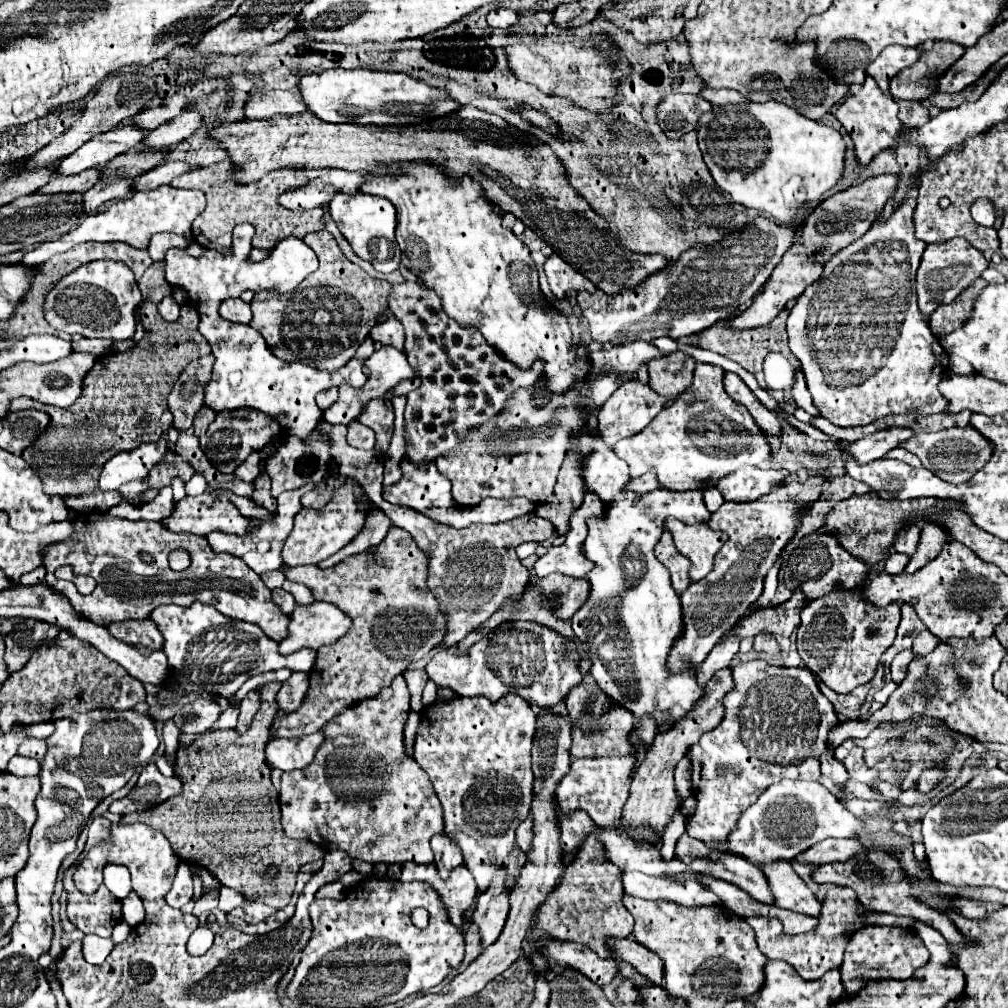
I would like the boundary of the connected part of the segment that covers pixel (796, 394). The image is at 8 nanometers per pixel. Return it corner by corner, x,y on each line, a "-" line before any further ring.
797,366
797,376
795,376
795,382
793,382
793,388
791,388
791,394
793,394
793,400
799,408
803,408
805,412
809,412
811,416
821,416
819,410
815,408
813,400
811,400
811,394
807,392
807,382
803,380
803,372
801,368

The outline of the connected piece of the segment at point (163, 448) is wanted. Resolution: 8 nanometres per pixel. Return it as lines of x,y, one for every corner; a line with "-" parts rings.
159,440
155,442
143,442
137,448
129,452
119,452
117,456
109,458
99,476
99,488
105,490
117,490
119,486
133,482
133,480
143,480
147,478
149,470
163,458
167,452
167,442

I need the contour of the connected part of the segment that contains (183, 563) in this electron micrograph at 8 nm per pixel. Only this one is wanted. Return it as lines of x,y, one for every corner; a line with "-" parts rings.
178,548
171,552
171,556
169,556
169,566
173,568
173,570
177,570
177,572
181,572
181,570
185,570
187,566
189,566
189,554
185,552
185,550

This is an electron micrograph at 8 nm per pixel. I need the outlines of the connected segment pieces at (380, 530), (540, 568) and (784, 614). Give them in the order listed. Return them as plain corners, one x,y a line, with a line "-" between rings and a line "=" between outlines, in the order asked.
372,504
371,510
367,514
365,528
349,543
345,548
341,548
335,556
323,560
319,568
331,568
339,562
343,562
347,556
358,554
377,546
386,536
391,526
391,520
=
585,494
585,500
581,504
581,508
577,508
571,516
571,530
565,538
565,542
561,546
551,546
547,550
547,554
543,554
537,562
535,562
535,572
541,576
547,576
551,572
559,572
559,574
567,574
573,576
573,572
589,572
589,562
587,558
579,558
579,554
583,556
583,540
587,536
587,524
585,520
589,518
589,514
595,516
603,516
605,506
601,504
601,500
595,494
=
797,590
793,594
791,600
787,600
785,604
773,608
765,608
765,610
759,610
755,614
749,614
745,620
741,618
737,622
735,628
739,638
747,638
747,636
755,636
755,634
761,634
761,632
769,632
769,634
779,634
779,636
791,636
793,630
799,626
799,612
803,606
807,606
809,598

